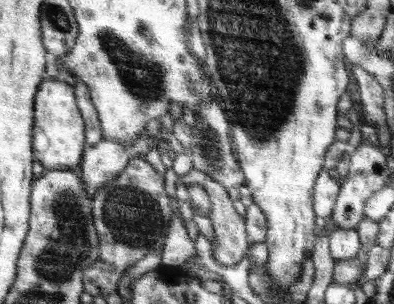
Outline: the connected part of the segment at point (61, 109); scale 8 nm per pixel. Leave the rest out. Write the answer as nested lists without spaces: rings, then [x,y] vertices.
[[[57,79],[45,80],[45,88],[37,92],[37,160],[45,170],[76,170],[81,165],[87,145],[87,126],[84,124],[83,114],[79,114],[79,104],[75,104],[76,92],[68,83],[59,82]]]

